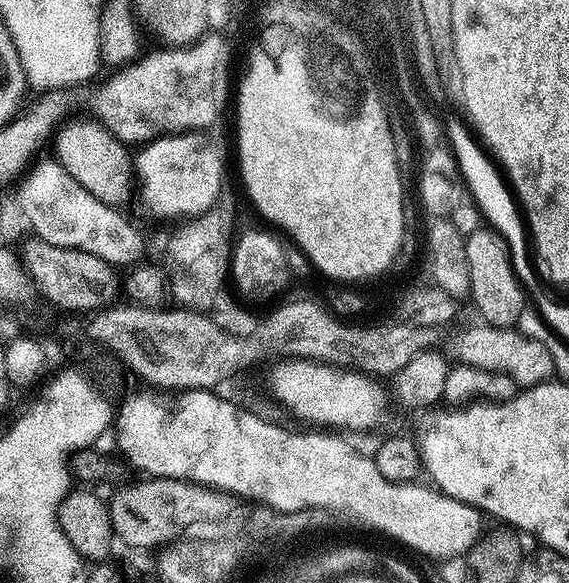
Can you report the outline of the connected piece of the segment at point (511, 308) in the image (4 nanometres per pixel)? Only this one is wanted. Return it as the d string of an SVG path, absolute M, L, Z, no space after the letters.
M480 227L477 231L466 234L465 259L469 259L470 300L475 300L475 309L482 320L498 329L510 329L518 326L519 316L524 311L525 290L511 265L511 252L507 240L490 227Z

